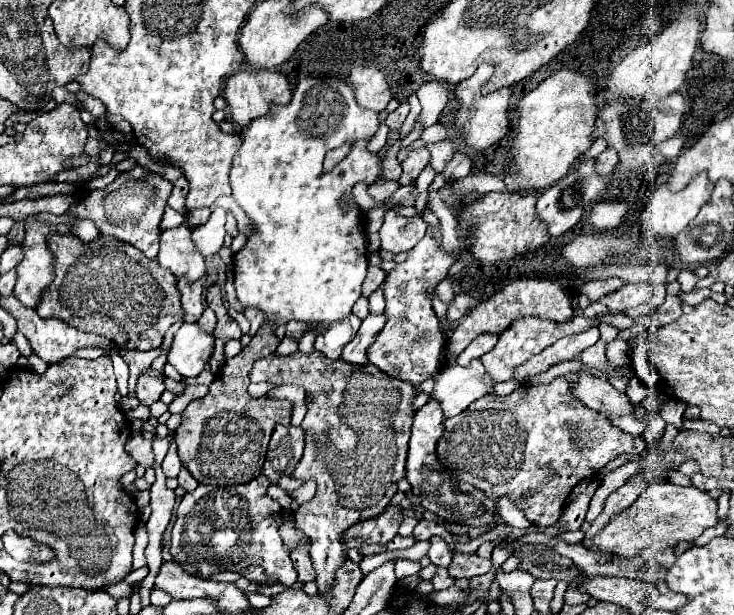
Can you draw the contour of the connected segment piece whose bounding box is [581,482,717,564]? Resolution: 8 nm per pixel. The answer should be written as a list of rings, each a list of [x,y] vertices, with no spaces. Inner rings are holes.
[[[669,482],[649,484],[629,508],[625,508],[623,512],[617,512],[607,522],[607,526],[603,530],[599,530],[593,538],[585,538],[581,544],[597,554],[599,564],[605,564],[613,556],[633,558],[633,556],[639,556],[639,552],[647,550],[647,548],[651,548],[653,552],[663,552],[665,548],[675,548],[681,540],[693,542],[697,536],[703,534],[705,528],[711,528],[715,524],[717,524],[717,500],[711,498],[707,492],[701,492],[695,486],[683,488],[683,486],[675,486],[675,484],[669,484]]]

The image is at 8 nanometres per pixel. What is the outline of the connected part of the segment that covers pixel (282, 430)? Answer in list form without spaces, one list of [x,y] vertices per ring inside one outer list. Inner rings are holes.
[[[277,426],[269,450],[263,474],[269,478],[271,484],[277,484],[281,476],[291,476],[303,456],[305,448],[305,434],[297,426]]]

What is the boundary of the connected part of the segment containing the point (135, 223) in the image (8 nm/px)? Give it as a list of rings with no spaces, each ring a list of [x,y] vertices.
[[[136,165],[130,171],[119,173],[114,182],[105,190],[79,192],[77,196],[79,200],[69,208],[69,214],[97,220],[97,228],[101,234],[115,236],[117,240],[139,248],[147,258],[155,258],[159,252],[159,236],[161,236],[159,222],[167,206],[171,188],[173,188],[171,182]]]

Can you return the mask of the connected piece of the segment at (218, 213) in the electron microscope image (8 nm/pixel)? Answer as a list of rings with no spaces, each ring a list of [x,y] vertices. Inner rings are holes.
[[[217,208],[209,222],[203,224],[201,228],[193,230],[193,242],[197,246],[197,250],[209,258],[213,254],[219,252],[219,248],[223,246],[223,238],[225,238],[225,221],[226,221],[226,212]]]

